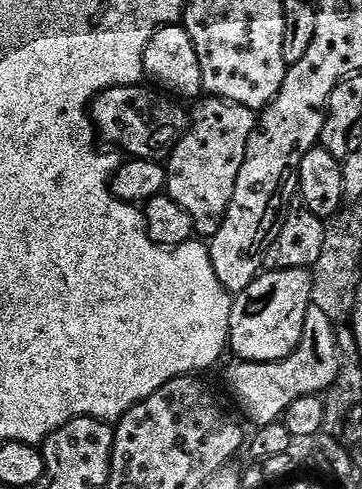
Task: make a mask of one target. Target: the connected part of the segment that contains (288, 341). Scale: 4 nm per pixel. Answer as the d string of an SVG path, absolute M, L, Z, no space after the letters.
M270 270L258 273L253 283L236 295L231 308L229 321L230 351L237 353L236 357L242 362L281 362L299 344L303 336L303 324L307 320L312 288L312 273L309 270Z

